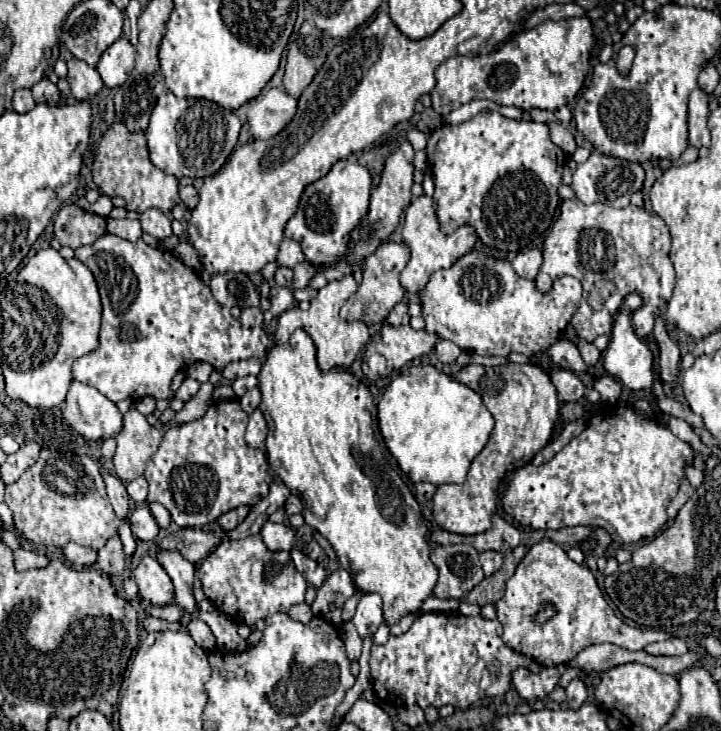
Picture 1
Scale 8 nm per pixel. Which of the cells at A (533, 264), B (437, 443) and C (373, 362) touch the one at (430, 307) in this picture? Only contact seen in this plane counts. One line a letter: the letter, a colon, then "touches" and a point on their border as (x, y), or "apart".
A: touches (519, 274)
B: apart
C: touches (432, 333)

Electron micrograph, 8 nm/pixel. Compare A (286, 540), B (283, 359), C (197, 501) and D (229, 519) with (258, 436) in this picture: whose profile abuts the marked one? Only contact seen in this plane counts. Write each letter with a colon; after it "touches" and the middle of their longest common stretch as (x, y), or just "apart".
A: apart
B: touches (267, 427)
C: touches (246, 441)
D: apart

